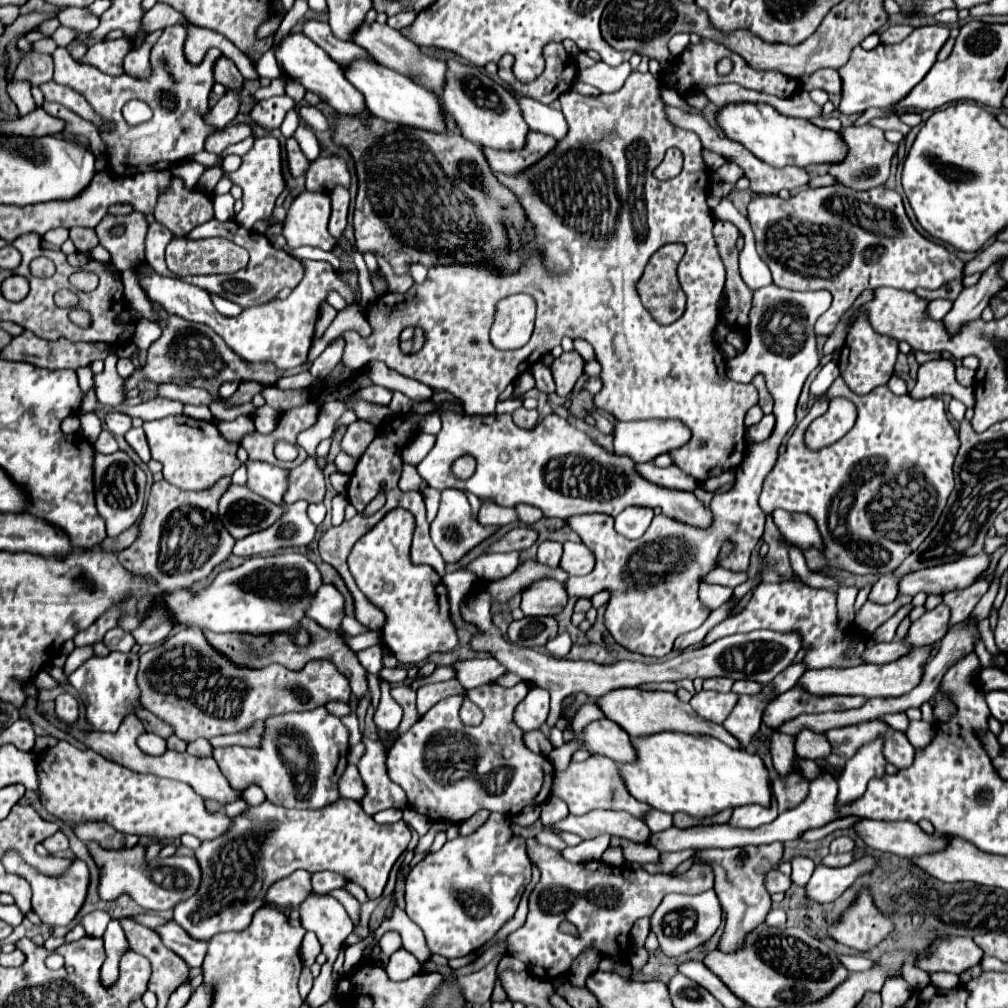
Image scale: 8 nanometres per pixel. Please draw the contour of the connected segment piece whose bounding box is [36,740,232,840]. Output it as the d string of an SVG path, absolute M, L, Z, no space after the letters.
M66 740L58 742L58 754L52 764L38 764L36 768L42 806L70 828L100 820L114 826L118 832L140 838L178 840L182 834L192 834L200 840L214 840L232 826L232 818L224 810L210 812L204 798L188 788L188 784L136 774L90 748L80 750Z

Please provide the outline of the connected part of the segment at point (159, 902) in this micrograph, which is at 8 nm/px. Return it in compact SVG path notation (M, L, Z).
M88 844L94 860L102 868L100 876L100 898L114 900L122 892L128 892L130 898L146 910L172 910L180 900L188 900L196 894L200 886L202 872L194 856L170 856L144 862L144 846L134 846L128 850L104 850L98 844Z

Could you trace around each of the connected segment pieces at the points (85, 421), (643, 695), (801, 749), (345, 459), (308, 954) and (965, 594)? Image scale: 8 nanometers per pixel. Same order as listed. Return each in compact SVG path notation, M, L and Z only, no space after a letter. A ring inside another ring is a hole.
M90 412L90 414L80 416L80 424L82 424L84 436L88 438L88 442L94 444L96 438L98 438L98 434L100 434L100 430L102 430L102 422L100 422L100 418L98 418L94 412Z
M620 688L620 690L600 696L598 706L606 714L606 718L620 724L632 738L640 738L640 736L644 738L644 736L652 736L656 732L676 730L676 732L684 732L684 734L710 734L736 750L742 748L742 744L736 738L732 738L732 734L724 726L718 726L718 724L712 724L712 722L700 718L690 708L690 704L680 702L676 698L676 694L672 694L672 692L642 692L640 688Z
M802 730L796 736L796 754L802 758L828 758L832 752L832 746L826 738L826 734L818 734L812 730Z
M340 452L340 454L336 456L336 464L338 464L340 472L344 472L344 474L352 474L352 472L354 472L354 466L356 466L356 460L350 458L348 454Z
M306 932L304 940L302 940L302 948L300 948L300 956L302 956L304 966L312 966L318 954L320 954L320 942L318 942L316 934L314 932Z
M976 580L968 588L944 594L944 604L950 608L950 626L954 626L958 622L964 622L972 614L974 606L986 594L988 586L990 586L988 580Z

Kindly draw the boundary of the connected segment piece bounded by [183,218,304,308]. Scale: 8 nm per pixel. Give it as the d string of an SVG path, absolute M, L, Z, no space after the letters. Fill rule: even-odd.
M216 218L202 224L202 226L196 226L194 232L192 232L194 238L212 238L212 236L220 236L220 238L228 238L236 244L240 244L242 248L246 248L250 252L250 264L246 266L246 270L240 270L236 274L224 274L224 276L187 276L183 278L185 282L194 284L198 288L204 288L206 292L210 294L218 294L230 302L236 302L238 306L242 308L248 308L248 306L258 306L258 304L264 304L264 302L272 302L276 300L278 292L282 288L296 288L298 282L302 280L302 274L304 274L304 268L302 264L290 256L288 252L284 250L278 250L270 244L270 240L266 240L266 236L262 234L256 234L252 230L246 230L246 228L240 228L240 224L236 224L234 220L230 222L218 222Z

